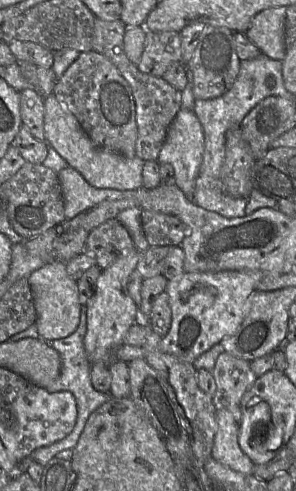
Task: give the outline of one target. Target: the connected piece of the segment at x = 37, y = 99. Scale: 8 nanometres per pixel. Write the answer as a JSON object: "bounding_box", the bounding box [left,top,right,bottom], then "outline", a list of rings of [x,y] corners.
{"bounding_box":[19,89,45,141],"outline":[[[25,89],[19,93],[22,126],[26,126],[34,138],[45,141],[44,98],[35,89]]]}

